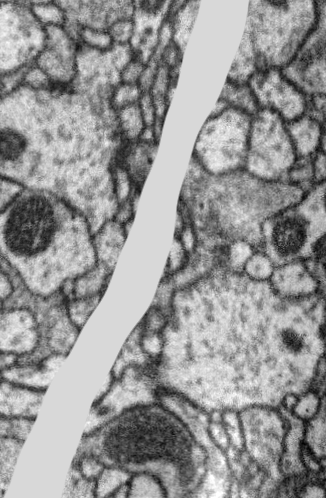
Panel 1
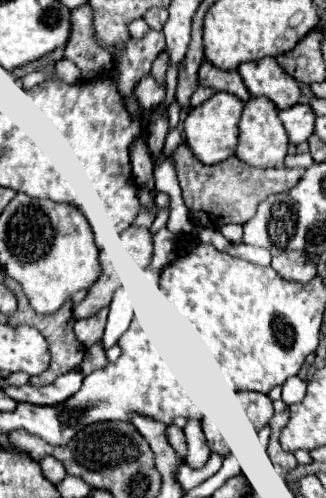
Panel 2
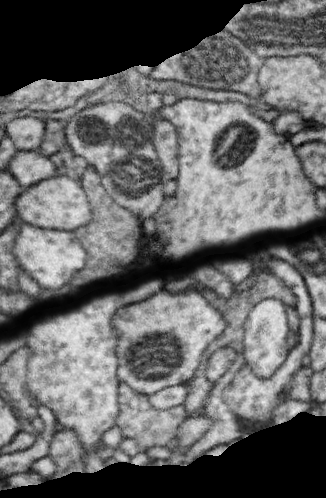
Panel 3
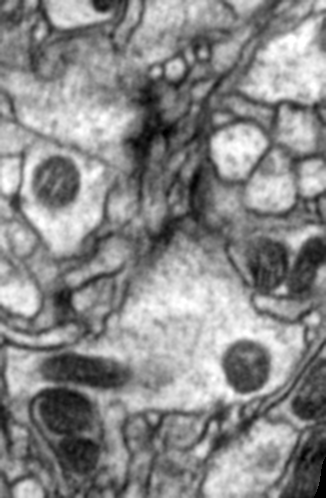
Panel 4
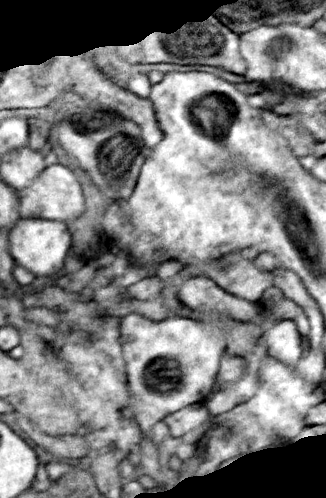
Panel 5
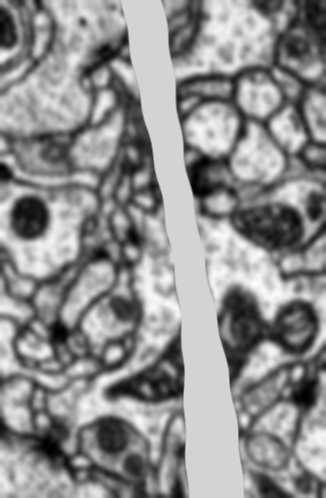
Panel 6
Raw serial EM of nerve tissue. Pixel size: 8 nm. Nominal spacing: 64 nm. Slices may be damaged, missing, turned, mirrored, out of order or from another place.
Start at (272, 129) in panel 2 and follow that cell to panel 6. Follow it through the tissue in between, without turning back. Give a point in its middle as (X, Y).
(256, 160)

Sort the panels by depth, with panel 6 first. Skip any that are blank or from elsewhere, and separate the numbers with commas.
6, 5, 4, 3, 2, 1

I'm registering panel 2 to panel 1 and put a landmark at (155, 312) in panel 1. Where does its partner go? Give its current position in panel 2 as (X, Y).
(121, 312)

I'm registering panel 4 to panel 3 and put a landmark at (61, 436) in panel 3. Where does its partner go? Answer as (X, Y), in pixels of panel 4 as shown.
(26, 63)

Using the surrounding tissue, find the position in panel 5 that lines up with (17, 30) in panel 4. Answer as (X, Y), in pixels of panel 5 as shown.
(61, 492)

